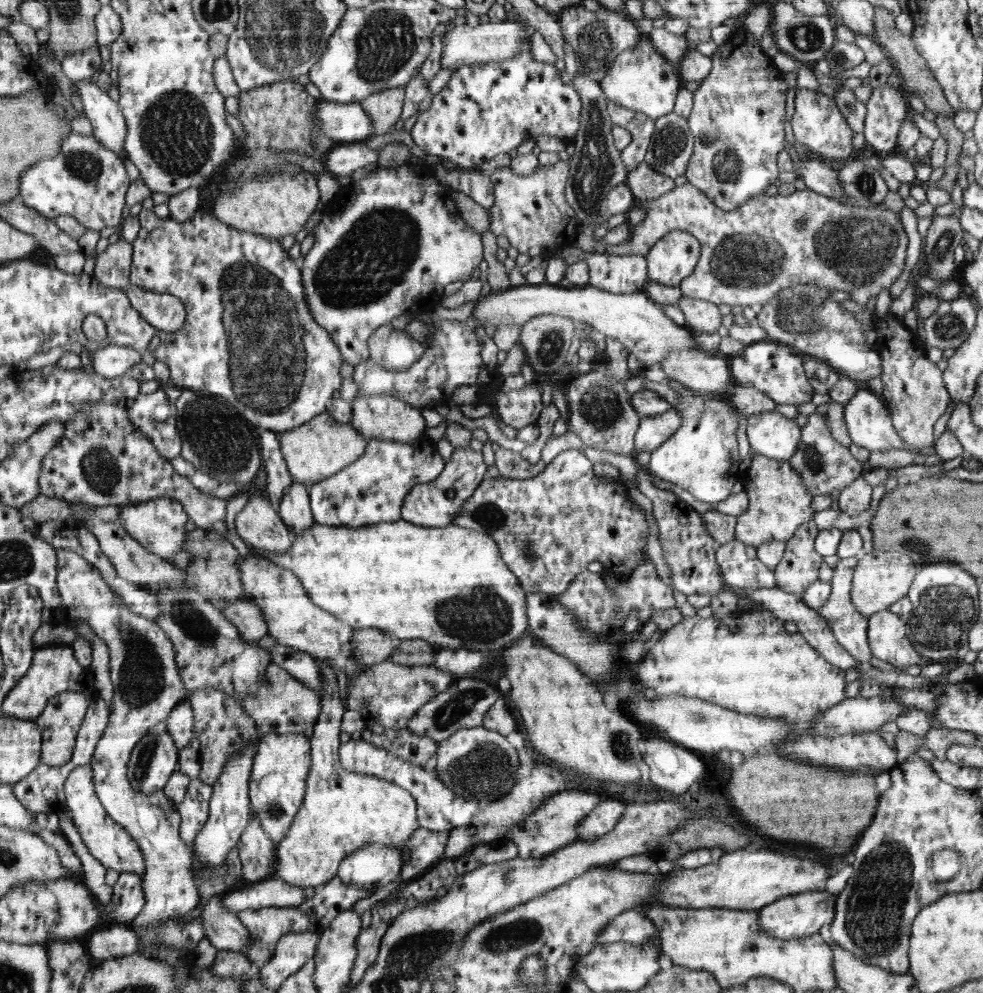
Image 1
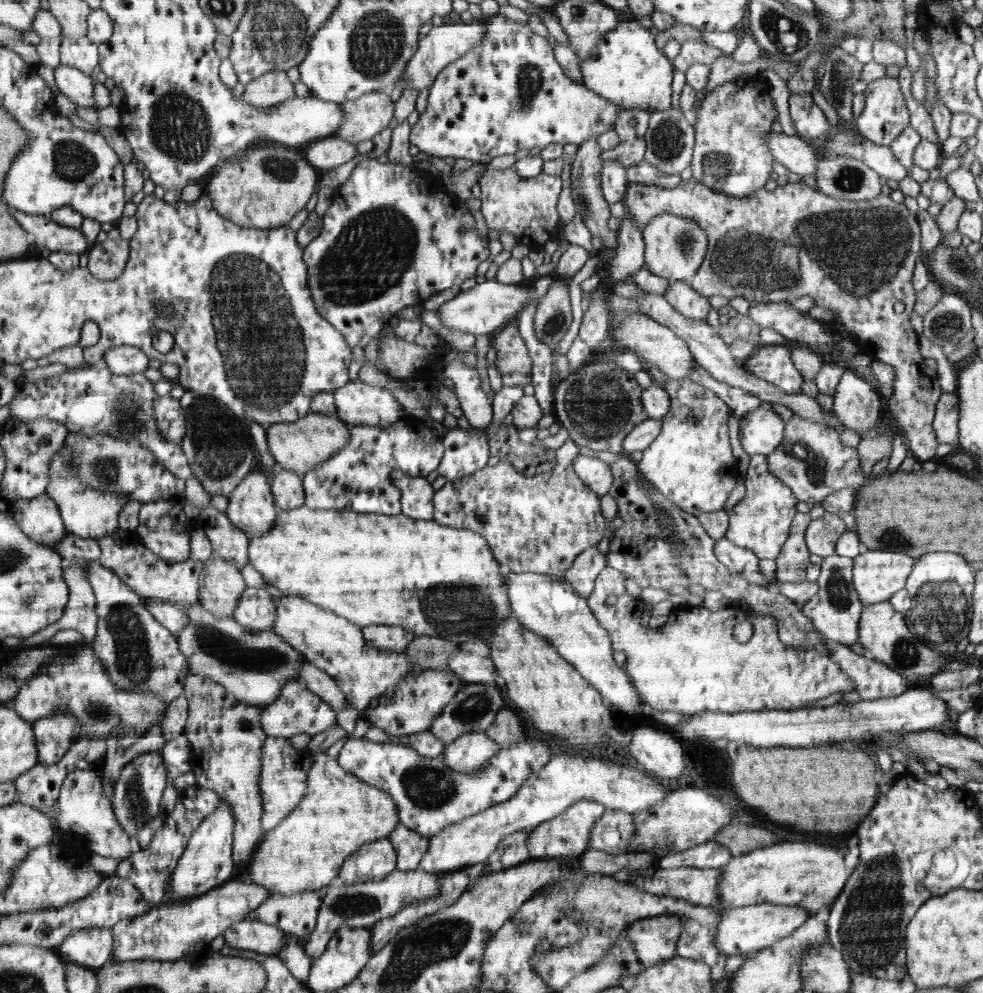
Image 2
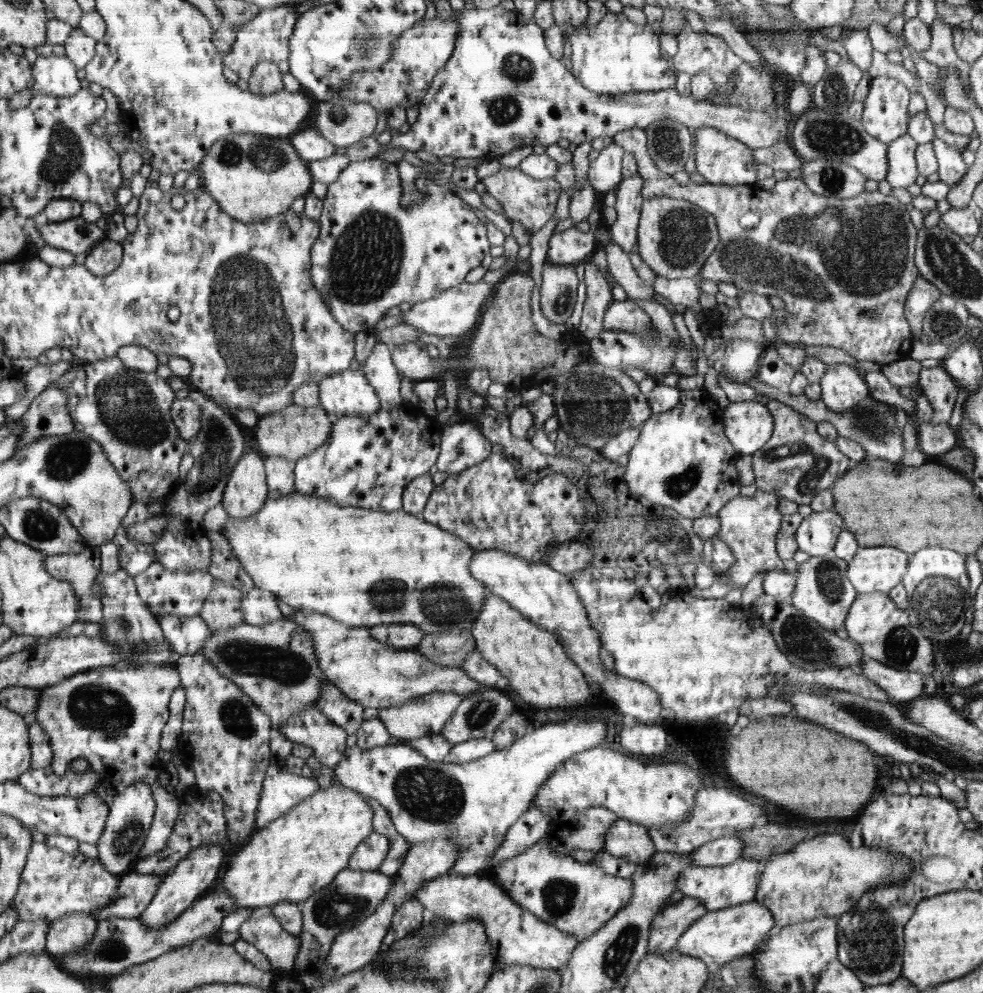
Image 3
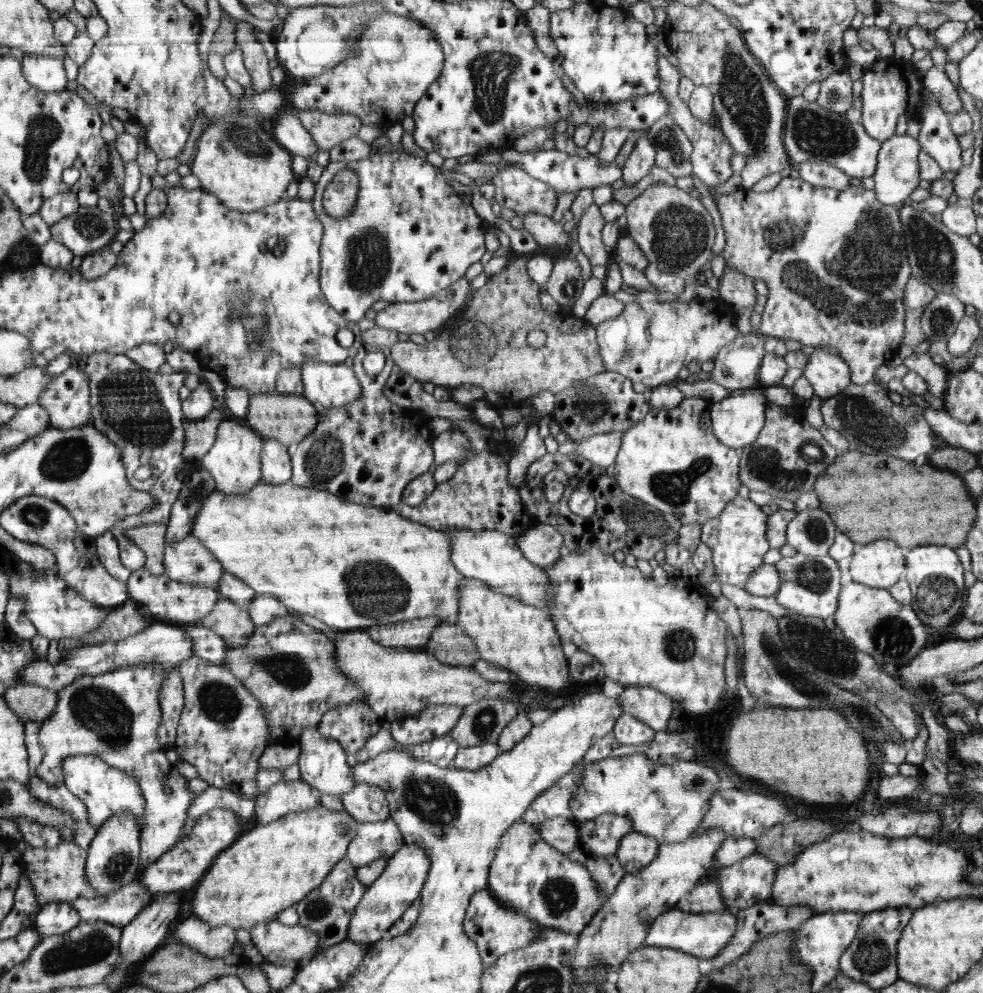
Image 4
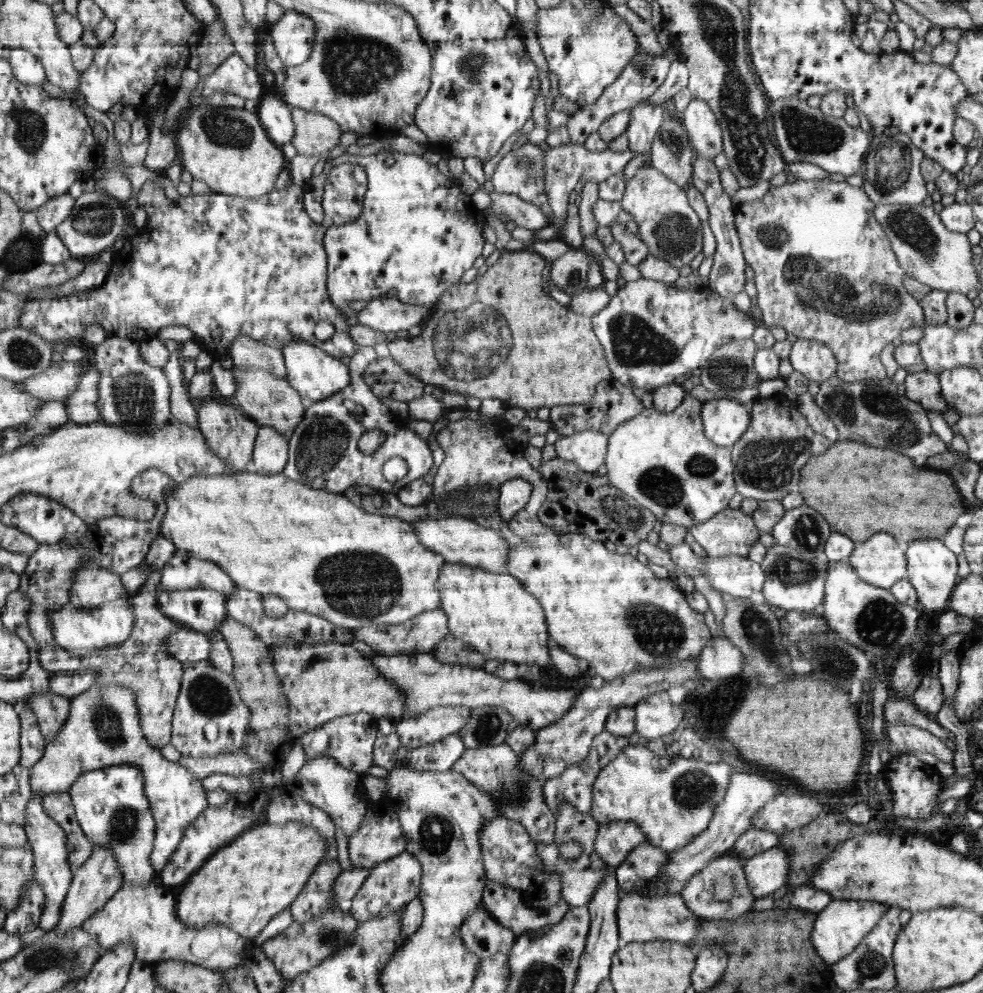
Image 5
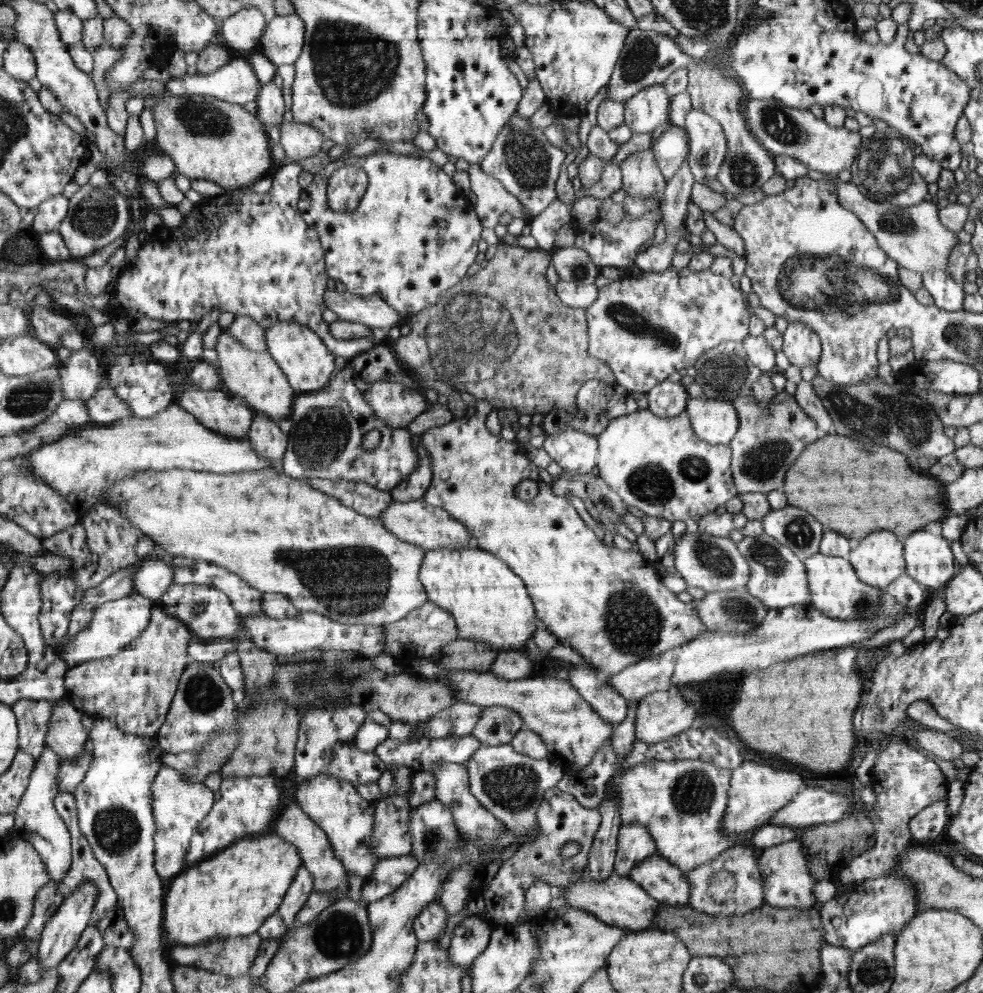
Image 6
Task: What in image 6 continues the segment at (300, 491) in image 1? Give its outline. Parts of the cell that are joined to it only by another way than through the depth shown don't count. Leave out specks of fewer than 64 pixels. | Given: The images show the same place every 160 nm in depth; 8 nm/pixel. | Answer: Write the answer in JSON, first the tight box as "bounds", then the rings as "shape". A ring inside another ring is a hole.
{"bounds":[248,412,289,467],"shape":[[[254,412],[253,416],[248,442],[258,455],[271,462],[271,466],[277,467],[284,461],[289,440],[286,440],[286,434],[264,414]]]}

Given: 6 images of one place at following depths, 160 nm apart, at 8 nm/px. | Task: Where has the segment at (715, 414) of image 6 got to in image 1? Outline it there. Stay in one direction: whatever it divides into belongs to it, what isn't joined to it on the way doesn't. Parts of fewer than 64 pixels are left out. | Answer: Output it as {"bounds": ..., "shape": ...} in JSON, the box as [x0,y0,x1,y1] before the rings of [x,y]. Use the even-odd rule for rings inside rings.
{"bounds":[743,410,802,467],"shape":[[[776,410],[750,415],[746,419],[746,432],[750,448],[749,456],[743,461],[744,467],[748,467],[752,455],[789,462],[802,436],[802,428]]]}

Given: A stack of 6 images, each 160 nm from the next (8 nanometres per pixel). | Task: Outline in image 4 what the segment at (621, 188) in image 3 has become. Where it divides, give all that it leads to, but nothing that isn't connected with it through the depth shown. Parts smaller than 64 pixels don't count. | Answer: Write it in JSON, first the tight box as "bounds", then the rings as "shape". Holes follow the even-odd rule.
{"bounds":[623,136,656,185],"shape":[[[644,136],[634,145],[631,155],[623,166],[623,176],[626,185],[634,185],[646,176],[656,163],[656,147]]]}

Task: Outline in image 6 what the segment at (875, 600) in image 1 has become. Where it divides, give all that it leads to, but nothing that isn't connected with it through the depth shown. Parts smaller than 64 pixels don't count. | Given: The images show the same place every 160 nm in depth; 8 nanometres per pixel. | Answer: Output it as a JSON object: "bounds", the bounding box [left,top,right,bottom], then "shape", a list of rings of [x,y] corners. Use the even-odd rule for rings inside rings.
{"bounds":[848,530,906,590],"shape":[[[888,530],[868,534],[850,552],[848,560],[862,582],[882,590],[906,568],[902,542]]]}

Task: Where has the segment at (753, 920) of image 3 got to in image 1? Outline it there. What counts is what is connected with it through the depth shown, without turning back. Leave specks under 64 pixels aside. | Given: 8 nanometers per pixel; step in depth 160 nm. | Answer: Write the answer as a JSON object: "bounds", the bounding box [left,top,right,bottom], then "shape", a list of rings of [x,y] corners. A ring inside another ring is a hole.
{"bounds":[758,891,836,940],"shape":[[[828,891],[804,892],[798,895],[788,896],[768,906],[764,906],[758,912],[758,925],[764,933],[780,940],[796,939],[818,934],[824,924],[832,926],[836,918],[836,898]]]}

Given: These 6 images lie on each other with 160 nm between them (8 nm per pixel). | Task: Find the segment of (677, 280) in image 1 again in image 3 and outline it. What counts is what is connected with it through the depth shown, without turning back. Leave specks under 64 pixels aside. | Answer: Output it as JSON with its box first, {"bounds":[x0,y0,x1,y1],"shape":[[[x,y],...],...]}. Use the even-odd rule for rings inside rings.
{"bounds":[637,197,719,278],"shape":[[[672,197],[644,199],[637,230],[637,251],[642,260],[664,278],[694,278],[719,243],[713,216],[687,200]]]}

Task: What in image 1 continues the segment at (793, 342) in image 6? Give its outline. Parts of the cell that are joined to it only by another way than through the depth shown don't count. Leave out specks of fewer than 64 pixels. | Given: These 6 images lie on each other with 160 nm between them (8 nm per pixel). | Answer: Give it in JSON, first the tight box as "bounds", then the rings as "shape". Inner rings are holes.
{"bounds":[844,386,936,455],"shape":[[[861,386],[854,393],[854,396],[844,406],[844,423],[852,443],[858,447],[867,449],[870,452],[884,452],[884,450],[908,450],[920,455],[935,455],[936,448],[919,448],[910,446],[898,435],[898,430],[894,429],[892,420],[883,403],[881,396],[869,390],[866,386]]]}

